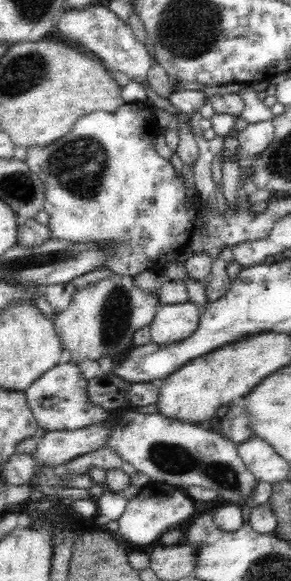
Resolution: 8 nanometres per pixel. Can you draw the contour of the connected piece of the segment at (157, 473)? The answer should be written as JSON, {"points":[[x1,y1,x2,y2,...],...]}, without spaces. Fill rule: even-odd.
{"points":[[132,406,114,412,113,418,105,422,105,428,109,429,109,434,106,435,103,446,113,449,121,460,129,462,135,470,147,475,153,483,172,484,181,488,211,488,216,490,219,496,227,498,228,503,243,507,247,502,244,498,252,493,258,481,238,455,237,445,219,431,209,431,195,423,184,423,161,414,145,414]]}

